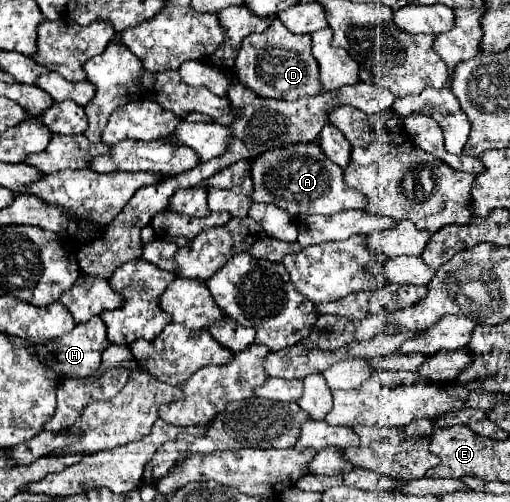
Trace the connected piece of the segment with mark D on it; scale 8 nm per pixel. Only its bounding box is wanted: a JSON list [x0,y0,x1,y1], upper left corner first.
[234,18,322,100]

